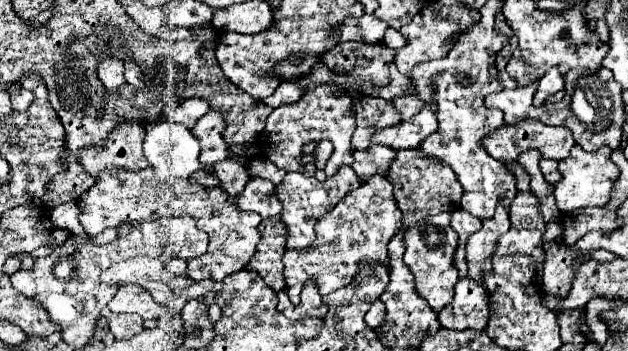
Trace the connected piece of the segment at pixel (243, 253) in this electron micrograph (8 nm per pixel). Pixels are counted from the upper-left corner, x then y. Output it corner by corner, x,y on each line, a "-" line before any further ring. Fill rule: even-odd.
220,188
203,189
199,196
193,196
185,206
167,206
167,214
159,220
169,220
172,216
179,217
185,214
190,215
196,222
197,228
205,230
209,234
209,248
205,254
187,260
187,276
193,280
223,280
231,272
239,272
247,266
251,252
255,252
255,246
259,242
259,222
263,220
255,212
243,212
237,210
231,202
233,198
223,194

